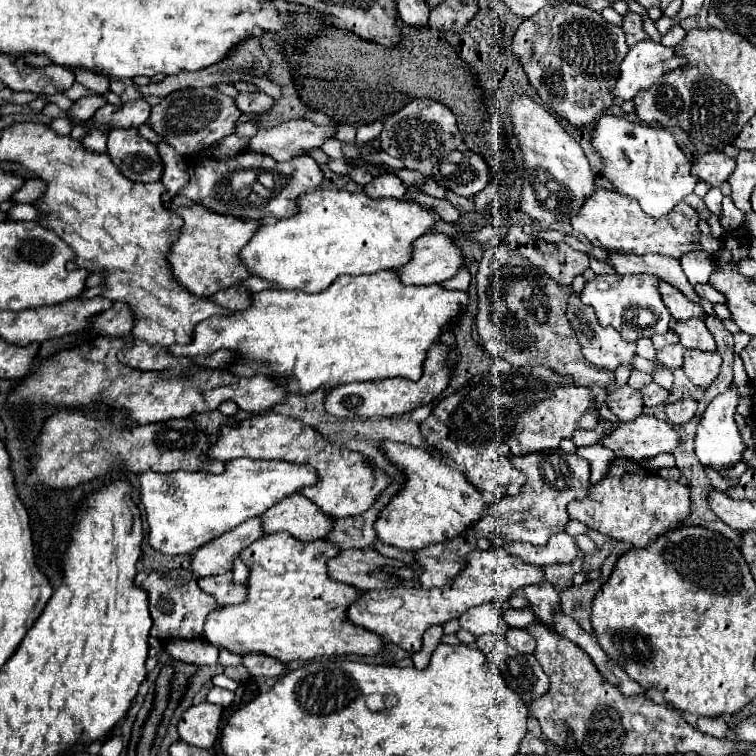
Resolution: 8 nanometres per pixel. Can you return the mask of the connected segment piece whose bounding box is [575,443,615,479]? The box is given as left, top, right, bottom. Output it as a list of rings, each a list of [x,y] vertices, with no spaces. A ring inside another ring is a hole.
[[[595,443],[595,445],[589,445],[589,447],[577,447],[575,453],[591,463],[591,477],[593,479],[605,477],[605,473],[609,471],[611,461],[615,459],[613,451],[605,449],[601,443]]]

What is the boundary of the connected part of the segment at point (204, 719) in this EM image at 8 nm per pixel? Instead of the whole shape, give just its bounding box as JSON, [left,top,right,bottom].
[177,701,223,749]

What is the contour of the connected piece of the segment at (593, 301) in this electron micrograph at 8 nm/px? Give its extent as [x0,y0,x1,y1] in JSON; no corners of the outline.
[581,275,671,341]

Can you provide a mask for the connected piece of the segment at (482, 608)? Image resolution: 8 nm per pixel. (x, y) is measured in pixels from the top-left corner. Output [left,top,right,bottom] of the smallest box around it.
[459,603,509,637]

